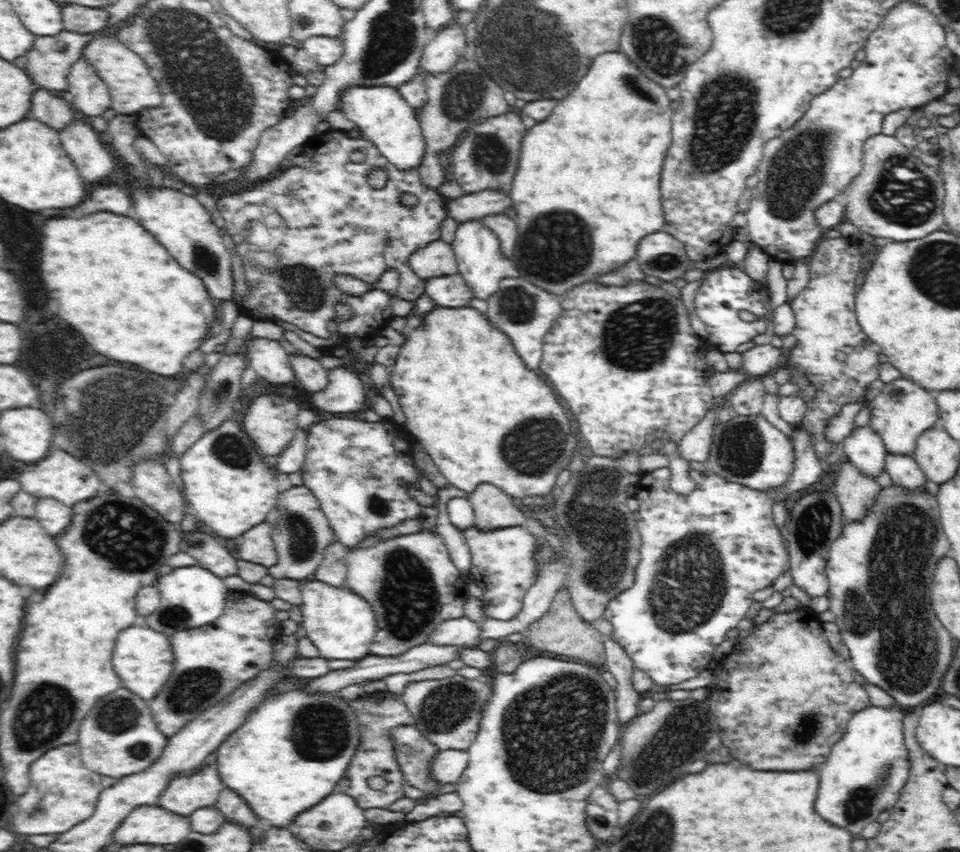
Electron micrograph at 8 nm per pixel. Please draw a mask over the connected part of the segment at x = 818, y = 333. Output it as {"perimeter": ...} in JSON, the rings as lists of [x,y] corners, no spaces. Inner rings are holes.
{"perimeter":[[[844,237],[822,238],[812,255],[806,258],[808,282],[790,304],[795,318],[793,335],[798,338],[798,346],[790,356],[790,366],[794,368],[796,382],[810,382],[816,388],[802,388],[797,398],[808,402],[806,418],[801,421],[803,430],[811,436],[811,448],[818,460],[825,460],[826,441],[823,430],[827,420],[837,413],[844,404],[864,398],[864,390],[868,382],[878,378],[878,350],[868,350],[866,334],[857,321],[855,313],[856,278],[858,278],[859,258],[858,238]],[[864,360],[872,360],[874,364],[864,364]]]}

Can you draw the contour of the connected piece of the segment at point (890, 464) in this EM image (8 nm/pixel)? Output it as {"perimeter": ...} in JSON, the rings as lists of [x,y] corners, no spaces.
{"perimeter":[[[912,454],[904,455],[888,455],[885,460],[885,469],[890,473],[894,484],[904,486],[905,488],[920,488],[926,482],[926,474],[918,465]]]}

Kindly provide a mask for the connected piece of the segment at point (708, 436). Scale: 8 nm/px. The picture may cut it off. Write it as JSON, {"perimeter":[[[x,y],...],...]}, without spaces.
{"perimeter":[[[708,410],[706,416],[699,420],[682,439],[679,440],[680,458],[691,461],[706,461],[713,441],[713,430],[716,423],[715,410]]]}

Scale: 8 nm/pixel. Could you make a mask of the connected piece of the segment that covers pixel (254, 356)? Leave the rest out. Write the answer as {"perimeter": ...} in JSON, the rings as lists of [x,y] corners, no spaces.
{"perimeter":[[[245,338],[245,356],[257,376],[266,378],[274,384],[286,384],[295,378],[286,350],[278,341],[269,338]]]}

